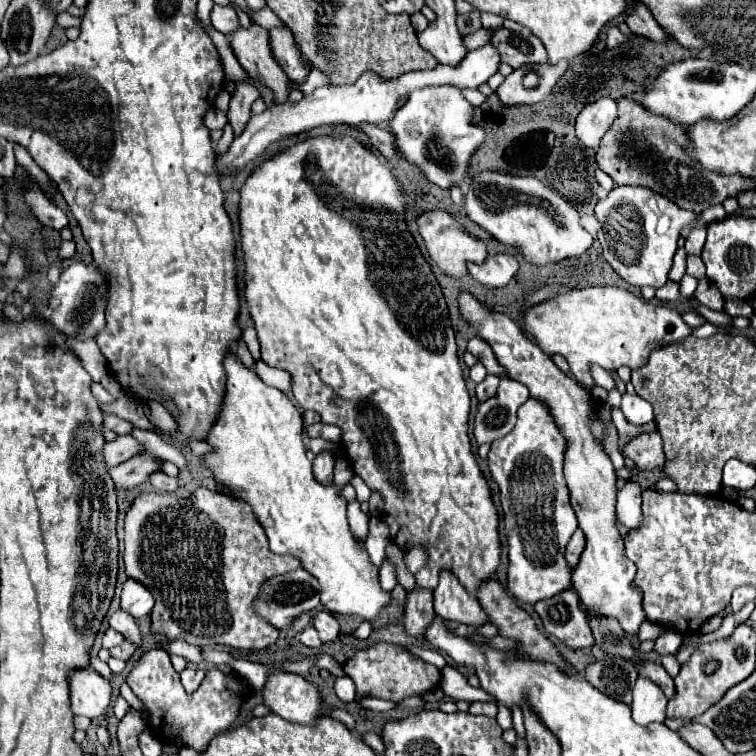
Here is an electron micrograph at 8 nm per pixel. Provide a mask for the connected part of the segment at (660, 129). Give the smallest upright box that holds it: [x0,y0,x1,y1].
[595,97,755,211]

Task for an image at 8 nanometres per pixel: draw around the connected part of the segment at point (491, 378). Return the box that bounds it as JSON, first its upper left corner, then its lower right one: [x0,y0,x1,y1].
[477,373,501,399]

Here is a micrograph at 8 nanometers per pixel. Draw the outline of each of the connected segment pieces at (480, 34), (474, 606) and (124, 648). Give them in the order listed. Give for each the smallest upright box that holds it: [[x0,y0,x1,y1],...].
[[463,29,489,51],[433,571,487,627],[109,639,135,661]]

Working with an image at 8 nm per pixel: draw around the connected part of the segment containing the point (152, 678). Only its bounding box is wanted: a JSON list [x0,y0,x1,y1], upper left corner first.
[127,649,249,753]

